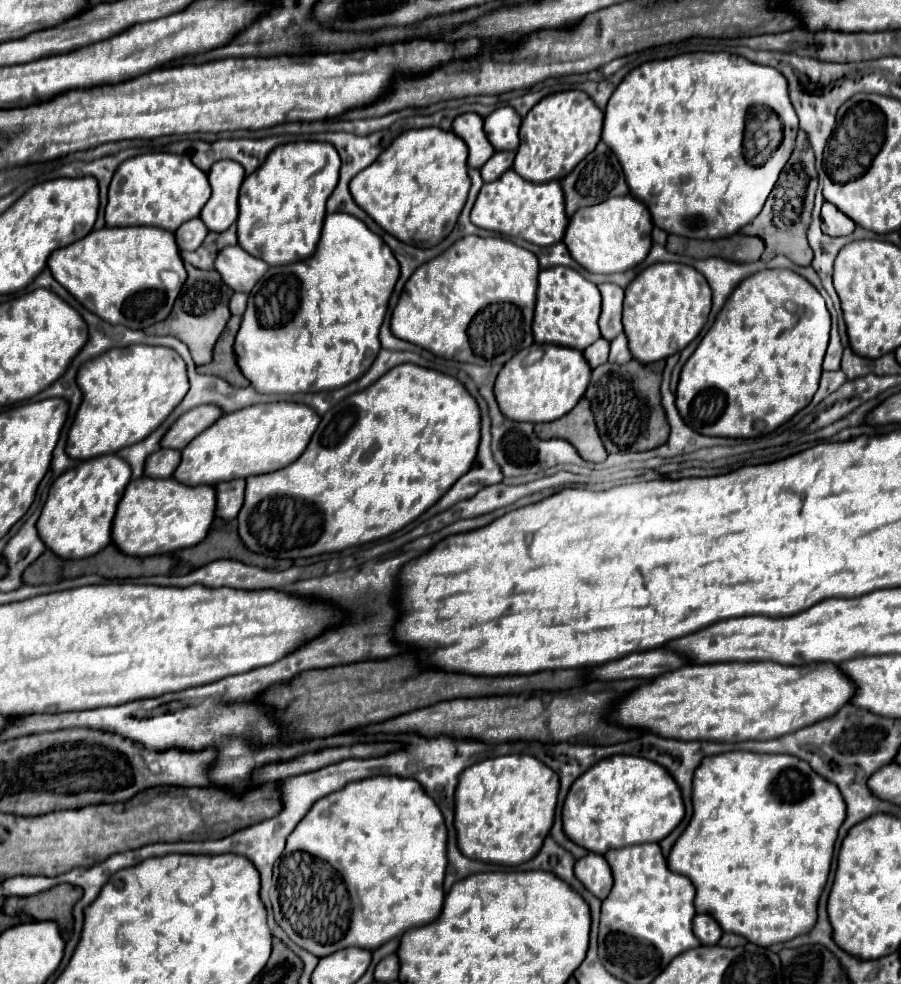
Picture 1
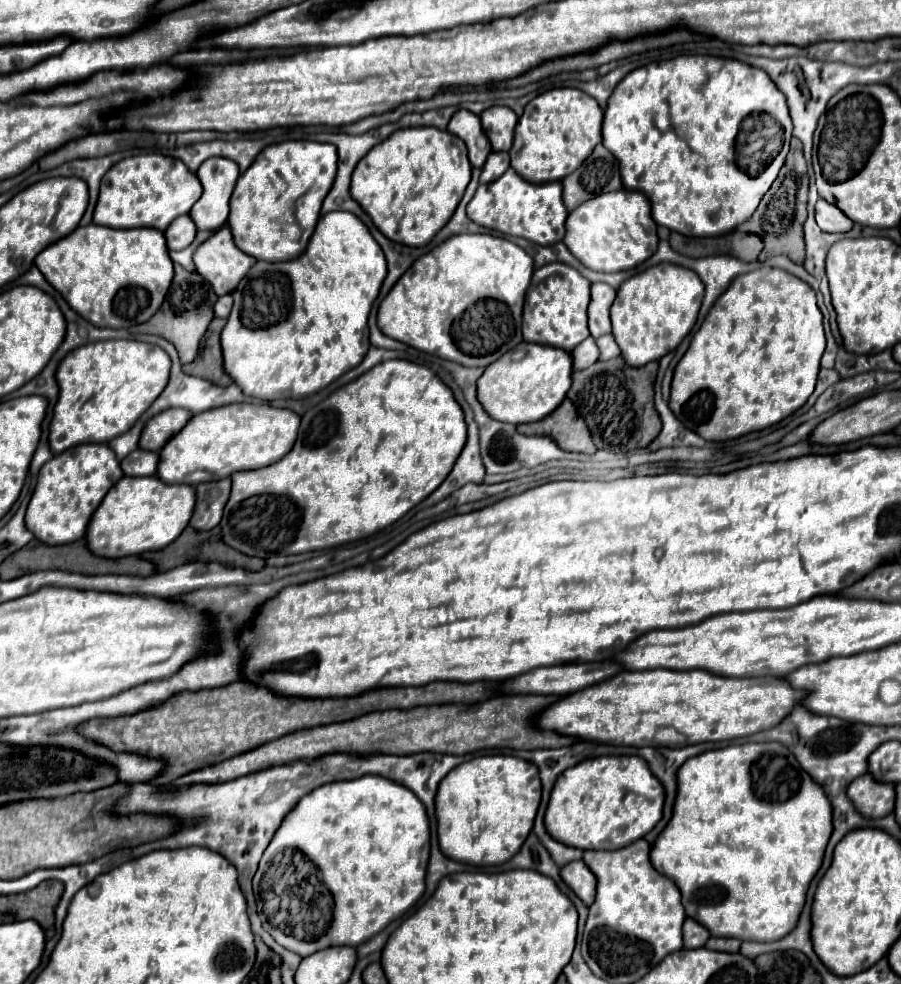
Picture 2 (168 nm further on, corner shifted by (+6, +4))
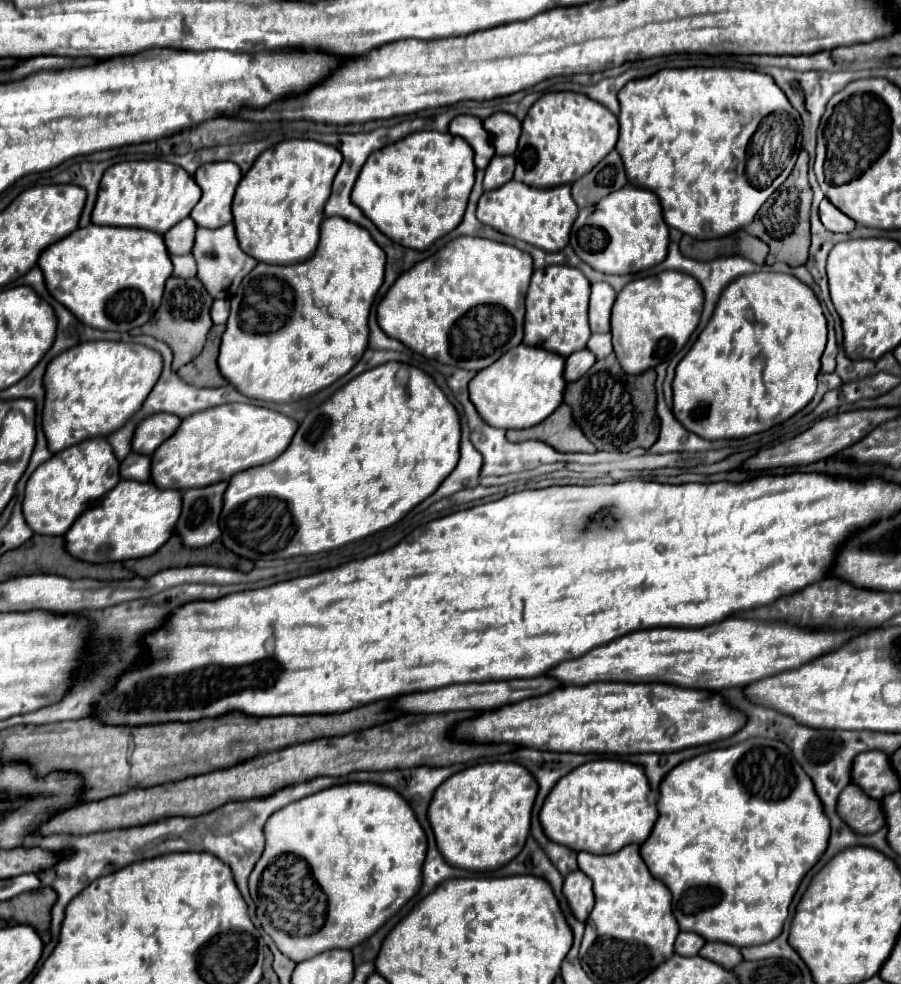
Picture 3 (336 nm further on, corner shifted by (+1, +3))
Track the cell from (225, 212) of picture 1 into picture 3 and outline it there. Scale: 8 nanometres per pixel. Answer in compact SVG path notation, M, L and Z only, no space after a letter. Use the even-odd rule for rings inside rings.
M216 161L196 169L194 181L202 189L202 197L190 217L198 227L216 229L232 221L230 205L240 179L242 173L232 161Z

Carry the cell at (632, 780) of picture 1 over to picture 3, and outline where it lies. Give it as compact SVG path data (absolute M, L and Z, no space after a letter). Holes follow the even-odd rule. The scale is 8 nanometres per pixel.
M598 759L576 767L554 785L540 809L540 823L550 841L596 855L620 851L630 843L644 843L656 819L656 799L644 769L616 759Z

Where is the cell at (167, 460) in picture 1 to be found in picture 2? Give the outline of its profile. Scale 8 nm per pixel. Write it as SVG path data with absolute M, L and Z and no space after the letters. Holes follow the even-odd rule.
M135 450L125 460L121 460L121 468L127 476L155 476L157 474L159 454L149 450Z

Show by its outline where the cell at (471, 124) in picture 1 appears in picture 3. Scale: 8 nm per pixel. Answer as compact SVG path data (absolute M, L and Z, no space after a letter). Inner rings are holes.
M458 115L450 121L448 131L458 135L470 143L474 149L474 165L476 169L486 169L490 159L494 157L494 147L490 145L490 135L482 127L482 121L474 115Z

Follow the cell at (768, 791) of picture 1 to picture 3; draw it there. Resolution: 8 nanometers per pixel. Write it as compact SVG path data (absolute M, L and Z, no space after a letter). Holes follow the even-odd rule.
M752 737L738 745L726 747L726 749L714 749L702 755L696 755L688 761L678 763L660 783L658 789L658 821L650 833L650 837L640 845L640 855L650 869L650 873L662 881L672 891L672 911L682 931L692 931L704 937L706 941L722 941L730 943L734 947L746 947L746 945L762 945L766 941L772 941L782 933L784 921L788 917L788 907L792 903L792 897L806 875L806 871L818 861L818 857L826 851L830 835L830 823L826 821L822 813L822 803L818 801L818 795L814 793L814 785L810 777L802 771L798 761L794 761L794 755L790 753L790 747L782 741Z

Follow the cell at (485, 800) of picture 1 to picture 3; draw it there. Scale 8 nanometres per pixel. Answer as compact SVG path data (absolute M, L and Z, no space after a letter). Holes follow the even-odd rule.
M478 763L448 777L430 801L428 821L438 851L448 865L470 871L494 871L512 861L530 833L530 813L538 785L518 763Z

